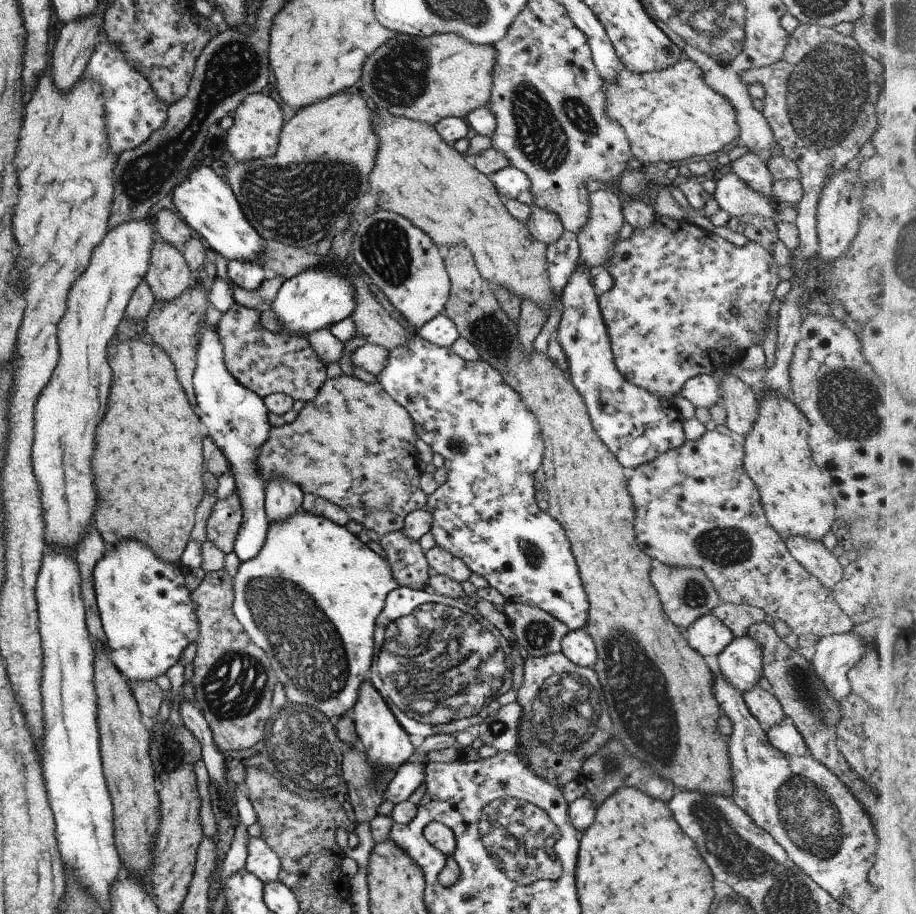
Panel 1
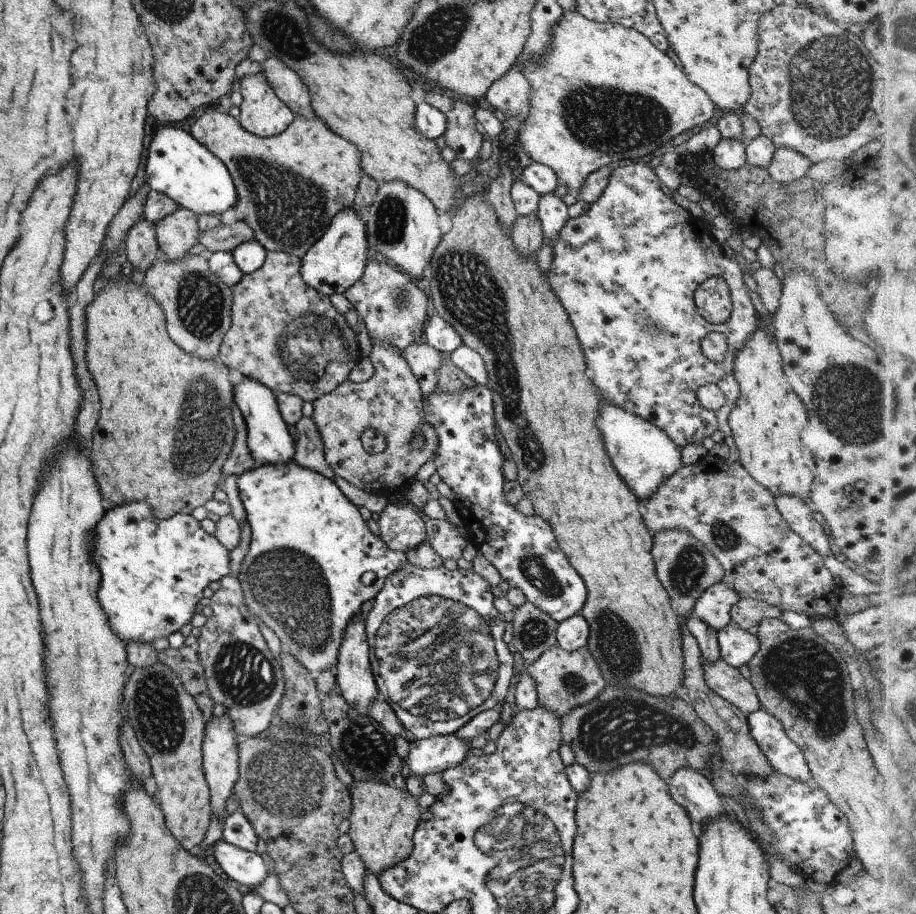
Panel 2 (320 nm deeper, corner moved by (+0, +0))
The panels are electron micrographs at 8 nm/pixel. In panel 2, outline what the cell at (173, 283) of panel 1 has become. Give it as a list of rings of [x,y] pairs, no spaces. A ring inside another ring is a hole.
[[[178,206],[171,214],[155,223],[158,248],[165,253],[167,261],[180,259],[196,242],[198,216]]]

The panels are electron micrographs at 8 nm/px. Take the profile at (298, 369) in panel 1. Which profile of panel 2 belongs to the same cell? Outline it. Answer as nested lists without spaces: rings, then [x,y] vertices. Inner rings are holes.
[[[266,251],[264,263],[253,272],[242,273],[241,278],[232,286],[232,307],[230,308],[229,330],[223,335],[218,358],[231,370],[237,370],[243,377],[259,381],[274,394],[289,393],[302,401],[313,402],[326,392],[331,392],[338,384],[347,379],[351,372],[351,360],[331,362],[325,368],[321,380],[295,382],[281,364],[277,350],[277,332],[291,320],[301,316],[305,310],[311,312],[335,312],[329,299],[309,288],[300,275],[300,258],[287,253]]]

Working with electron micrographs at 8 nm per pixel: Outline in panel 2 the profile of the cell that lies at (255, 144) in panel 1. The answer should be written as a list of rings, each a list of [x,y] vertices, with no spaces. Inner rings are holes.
[[[263,72],[242,76],[235,89],[241,94],[238,123],[251,135],[279,134],[294,118],[287,105],[274,93]]]

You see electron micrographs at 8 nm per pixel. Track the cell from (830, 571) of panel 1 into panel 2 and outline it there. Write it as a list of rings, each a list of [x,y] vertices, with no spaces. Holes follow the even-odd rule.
[[[779,494],[772,500],[779,516],[785,520],[787,528],[795,536],[799,536],[807,546],[811,546],[811,550],[815,550],[819,558],[833,554],[824,532],[826,527],[813,520],[813,511],[809,510],[804,502],[787,494]]]

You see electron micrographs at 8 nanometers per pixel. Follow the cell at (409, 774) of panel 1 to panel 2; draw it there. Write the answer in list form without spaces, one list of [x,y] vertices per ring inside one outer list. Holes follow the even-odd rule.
[[[454,733],[447,735],[433,735],[431,738],[417,739],[408,746],[409,751],[405,762],[411,773],[423,777],[431,773],[443,773],[447,768],[453,768],[463,762],[471,742],[457,738]]]

